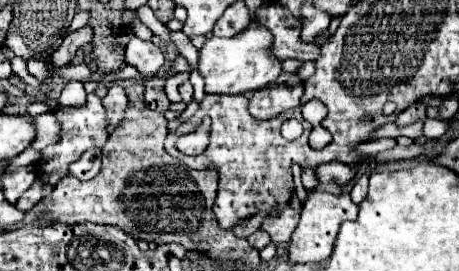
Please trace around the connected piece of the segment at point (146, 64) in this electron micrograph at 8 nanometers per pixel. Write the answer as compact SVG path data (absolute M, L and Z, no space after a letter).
M132 36L132 40L128 42L126 46L126 62L136 66L138 72L146 78L154 76L162 64L164 64L164 54L162 50L154 44L154 42L148 42L148 40L142 40L138 36Z

